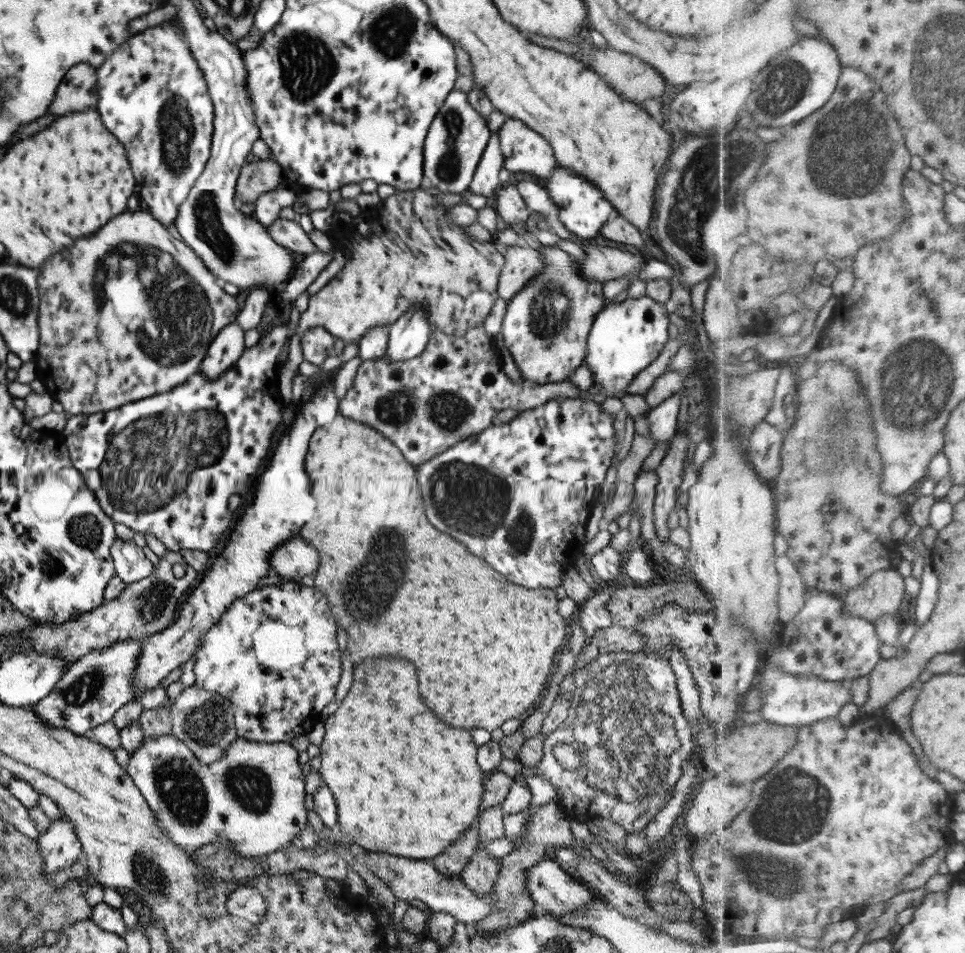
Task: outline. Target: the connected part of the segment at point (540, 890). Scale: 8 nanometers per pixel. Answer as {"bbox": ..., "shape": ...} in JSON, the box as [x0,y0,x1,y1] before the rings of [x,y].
{"bbox":[525,859,595,913],"shape":[[[543,859],[525,871],[525,890],[533,903],[544,912],[571,913],[573,909],[583,911],[595,897],[595,892],[569,876],[558,861]]]}

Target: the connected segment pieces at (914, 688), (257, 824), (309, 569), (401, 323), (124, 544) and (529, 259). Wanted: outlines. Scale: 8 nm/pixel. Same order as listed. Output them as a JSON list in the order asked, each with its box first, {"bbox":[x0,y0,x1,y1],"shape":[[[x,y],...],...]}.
[{"bbox":[889,678,925,762],"shape":[[[917,678],[909,688],[905,688],[905,692],[901,692],[894,700],[893,704],[889,704],[889,720],[897,726],[898,730],[905,736],[905,740],[912,744],[913,752],[917,756],[917,760],[925,762],[923,756],[923,748],[919,738],[915,736],[911,726],[911,714],[913,705],[921,693],[923,682]]]},{"bbox":[125,734,307,858],"shape":[[[170,734],[165,736],[157,736],[157,738],[145,738],[139,742],[135,752],[129,752],[128,765],[125,769],[125,774],[129,775],[133,785],[139,789],[139,793],[145,799],[145,803],[149,805],[149,810],[153,811],[153,817],[157,819],[157,825],[163,829],[163,833],[167,833],[167,837],[178,844],[184,852],[190,855],[207,843],[219,843],[222,848],[233,850],[238,856],[245,858],[257,858],[263,855],[269,855],[273,852],[279,852],[281,848],[287,848],[288,844],[294,842],[299,836],[301,829],[307,827],[307,814],[303,806],[305,792],[305,776],[301,772],[301,766],[297,762],[297,754],[295,748],[291,747],[289,743],[265,743],[265,742],[249,742],[241,737],[236,737],[235,740],[227,747],[225,754],[215,760],[211,764],[201,766],[199,760],[193,756],[193,752],[175,737]]]},{"bbox":[269,536,319,582],"shape":[[[296,536],[279,543],[269,555],[269,571],[281,578],[281,582],[297,581],[317,571],[319,556],[313,546]]]},{"bbox":[383,304,432,362],"shape":[[[417,304],[416,308],[403,312],[389,325],[387,349],[383,358],[389,362],[409,360],[425,348],[432,332],[427,322],[427,313],[429,310],[423,304]]]},{"bbox":[110,538,152,584],"shape":[[[116,538],[111,543],[110,555],[114,574],[125,584],[138,582],[152,574],[151,562],[132,540]]]},{"bbox":[497,242,541,301],"shape":[[[513,242],[502,252],[504,262],[497,278],[497,296],[508,301],[525,286],[533,276],[541,272],[541,253],[523,248]]]}]

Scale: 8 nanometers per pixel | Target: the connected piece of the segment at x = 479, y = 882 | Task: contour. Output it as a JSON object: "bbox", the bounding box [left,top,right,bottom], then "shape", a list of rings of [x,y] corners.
{"bbox":[458,846,499,895],"shape":[[[479,846],[473,852],[469,862],[463,867],[458,878],[477,895],[489,893],[499,874],[499,861],[486,854]]]}

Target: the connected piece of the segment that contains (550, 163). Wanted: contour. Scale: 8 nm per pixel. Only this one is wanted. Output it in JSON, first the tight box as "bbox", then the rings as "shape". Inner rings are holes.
{"bbox":[495,119,558,181],"shape":[[[505,119],[495,134],[499,136],[504,170],[531,174],[547,181],[554,169],[558,168],[552,148],[545,138],[519,120]]]}

